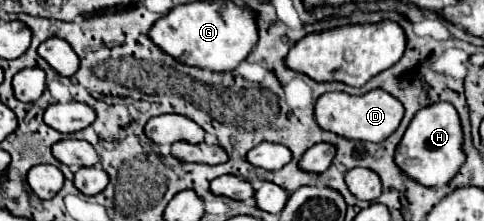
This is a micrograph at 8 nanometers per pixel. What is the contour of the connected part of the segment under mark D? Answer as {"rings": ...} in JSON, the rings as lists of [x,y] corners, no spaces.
{"rings":[[[381,88],[365,92],[361,96],[351,96],[347,92],[327,92],[315,104],[315,120],[321,128],[363,142],[385,140],[389,134],[397,130],[403,116],[405,116],[405,106],[399,100],[395,100],[395,96],[391,96]]]}

